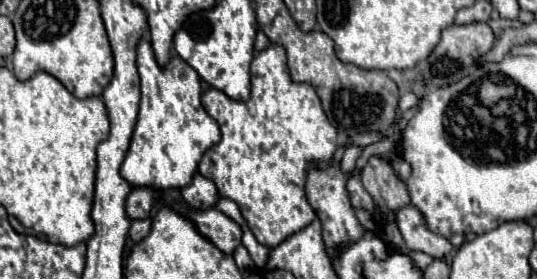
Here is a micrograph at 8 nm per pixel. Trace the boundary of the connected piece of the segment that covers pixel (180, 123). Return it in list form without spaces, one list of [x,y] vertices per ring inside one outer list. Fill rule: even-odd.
[[[141,40],[137,46],[137,68],[141,76],[139,118],[121,176],[133,188],[185,188],[191,184],[201,156],[221,140],[219,124],[201,106],[201,80],[185,60],[177,56],[161,68],[151,44]]]

